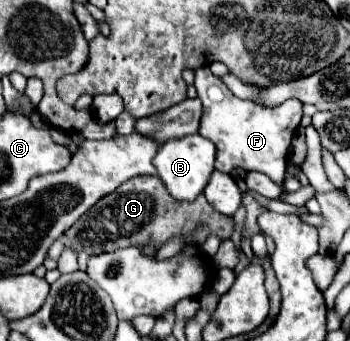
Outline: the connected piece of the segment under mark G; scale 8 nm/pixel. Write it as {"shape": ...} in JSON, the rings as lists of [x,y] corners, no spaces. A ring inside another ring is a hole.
{"shape":[[[133,177],[113,193],[101,197],[73,227],[65,231],[65,237],[75,253],[87,253],[89,257],[123,247],[139,247],[145,255],[153,255],[173,237],[181,237],[191,245],[203,245],[211,235],[229,239],[233,227],[233,219],[215,211],[205,195],[199,195],[193,203],[175,201],[159,177]]]}

